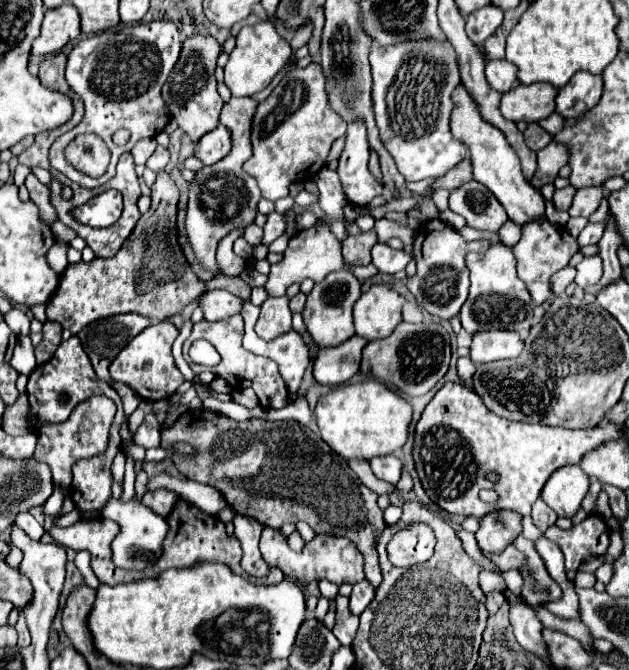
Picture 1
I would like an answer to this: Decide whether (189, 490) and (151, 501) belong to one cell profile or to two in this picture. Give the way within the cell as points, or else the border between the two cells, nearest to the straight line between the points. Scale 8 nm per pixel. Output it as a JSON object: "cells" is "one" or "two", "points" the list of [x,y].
{"cells":"two","points":[[149,492],[154,492],[156,491],[156,489],[168,489],[169,491],[174,491],[175,493],[178,493],[183,498],[183,500]]}

